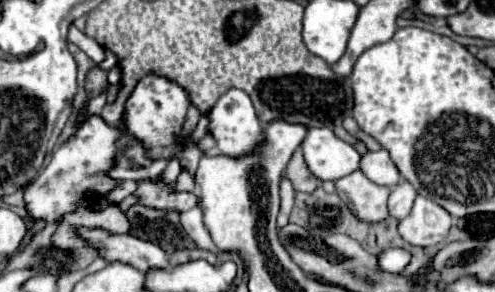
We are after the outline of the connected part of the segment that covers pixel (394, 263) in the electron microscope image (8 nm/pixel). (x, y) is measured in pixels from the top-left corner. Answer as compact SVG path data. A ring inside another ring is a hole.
M391 248L391 250L385 250L381 256L379 256L379 266L387 272L401 272L407 262L409 262L411 254L407 250L399 250L399 248Z

